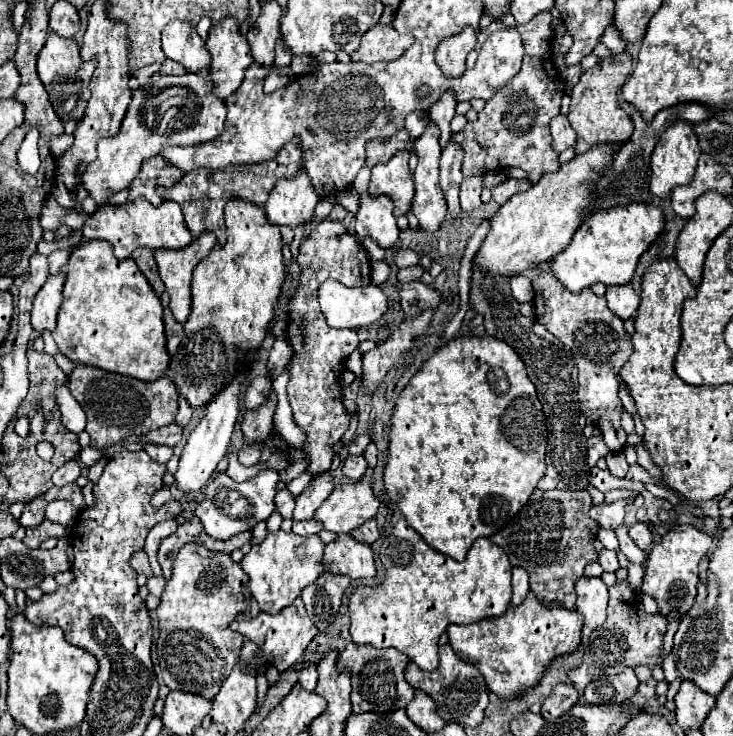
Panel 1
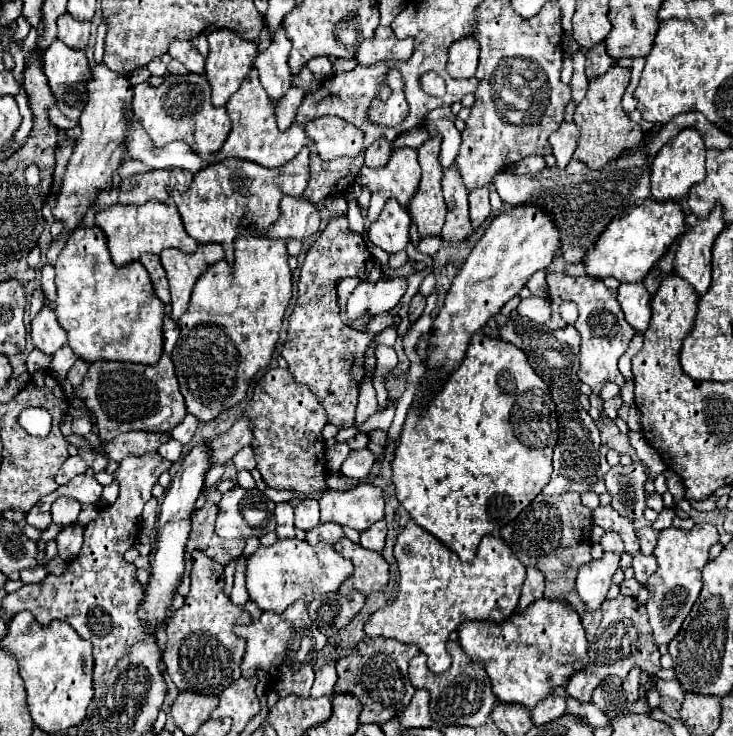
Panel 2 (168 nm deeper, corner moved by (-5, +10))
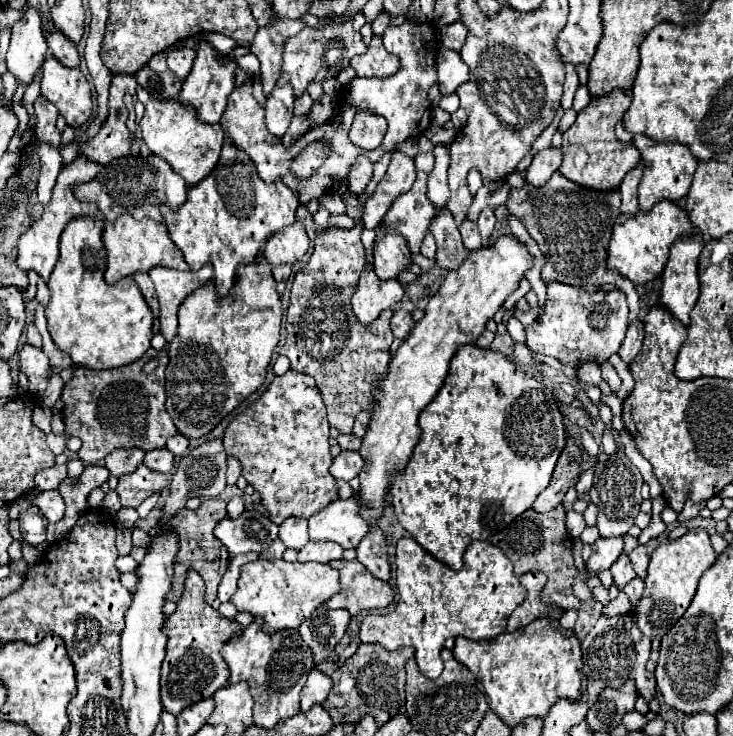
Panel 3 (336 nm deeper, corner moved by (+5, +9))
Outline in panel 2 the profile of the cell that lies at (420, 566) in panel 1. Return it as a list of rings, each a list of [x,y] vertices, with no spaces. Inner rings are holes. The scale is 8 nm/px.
[[[410,520],[404,530],[398,534],[396,546],[394,546],[394,558],[398,562],[400,570],[400,582],[394,602],[388,608],[376,610],[368,622],[364,624],[366,636],[384,636],[406,644],[416,644],[420,652],[428,656],[428,668],[432,672],[446,672],[450,668],[450,654],[446,652],[446,640],[452,630],[456,630],[458,624],[468,620],[494,620],[502,622],[506,620],[518,604],[520,588],[526,578],[526,568],[520,564],[520,560],[514,556],[510,546],[496,536],[484,536],[480,540],[478,552],[472,562],[462,562],[450,548],[446,548],[442,542],[438,542],[432,534],[428,534],[424,528],[420,528],[414,520]]]

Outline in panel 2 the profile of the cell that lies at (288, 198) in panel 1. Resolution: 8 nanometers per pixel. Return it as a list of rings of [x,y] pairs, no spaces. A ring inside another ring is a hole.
[[[286,194],[280,200],[280,218],[270,224],[268,236],[270,238],[298,238],[306,240],[318,232],[320,224],[320,210],[316,204],[306,200],[304,196],[290,196]]]

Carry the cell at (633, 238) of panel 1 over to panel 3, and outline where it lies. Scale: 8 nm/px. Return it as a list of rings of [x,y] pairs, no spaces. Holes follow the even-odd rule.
[[[660,201],[652,211],[638,211],[636,217],[628,217],[624,223],[614,225],[614,233],[608,247],[608,267],[618,269],[632,283],[646,283],[662,275],[662,269],[668,261],[670,245],[680,237],[696,235],[686,209],[678,207],[672,201]]]

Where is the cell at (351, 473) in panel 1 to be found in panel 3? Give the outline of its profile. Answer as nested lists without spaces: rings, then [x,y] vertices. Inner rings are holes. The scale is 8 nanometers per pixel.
[[[340,451],[340,455],[334,457],[334,461],[330,465],[330,473],[336,479],[350,481],[350,479],[358,477],[362,465],[364,465],[364,459],[360,457],[360,453],[356,453],[356,451]]]

